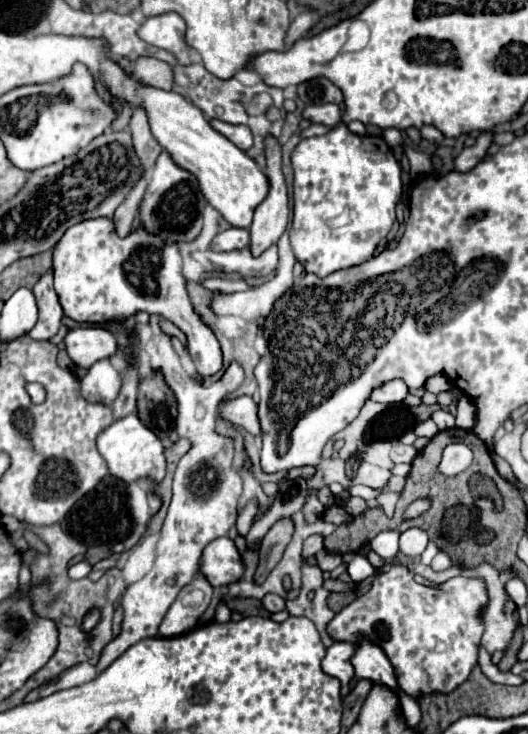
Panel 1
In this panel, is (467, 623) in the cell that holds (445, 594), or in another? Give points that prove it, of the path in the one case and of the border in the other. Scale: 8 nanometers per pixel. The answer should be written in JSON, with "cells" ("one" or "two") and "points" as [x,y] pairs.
{"cells":"one","points":[[445,609]]}

